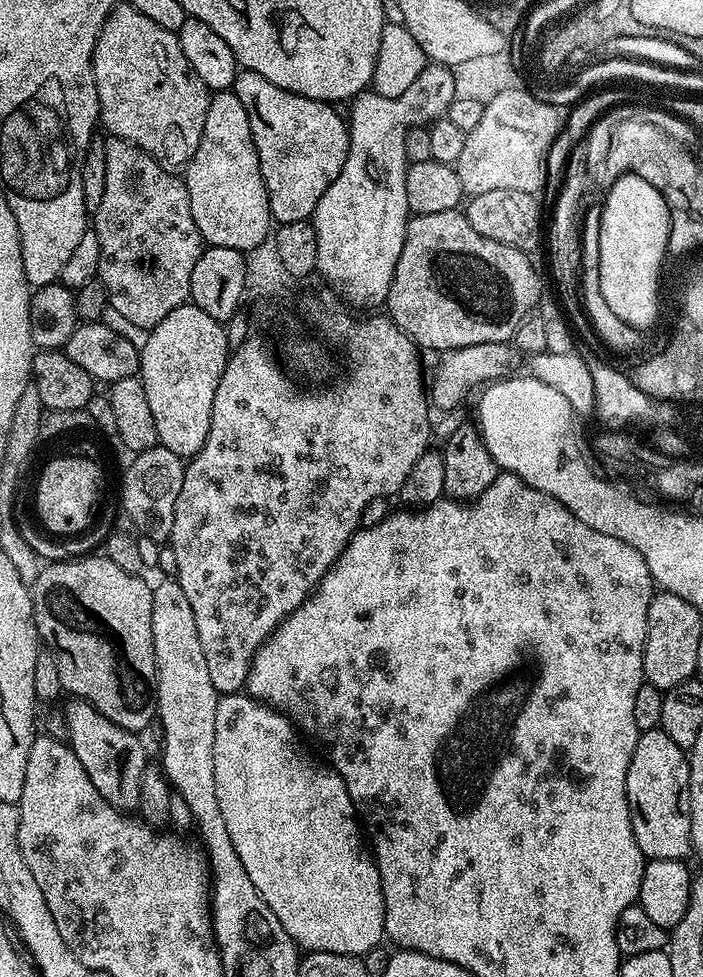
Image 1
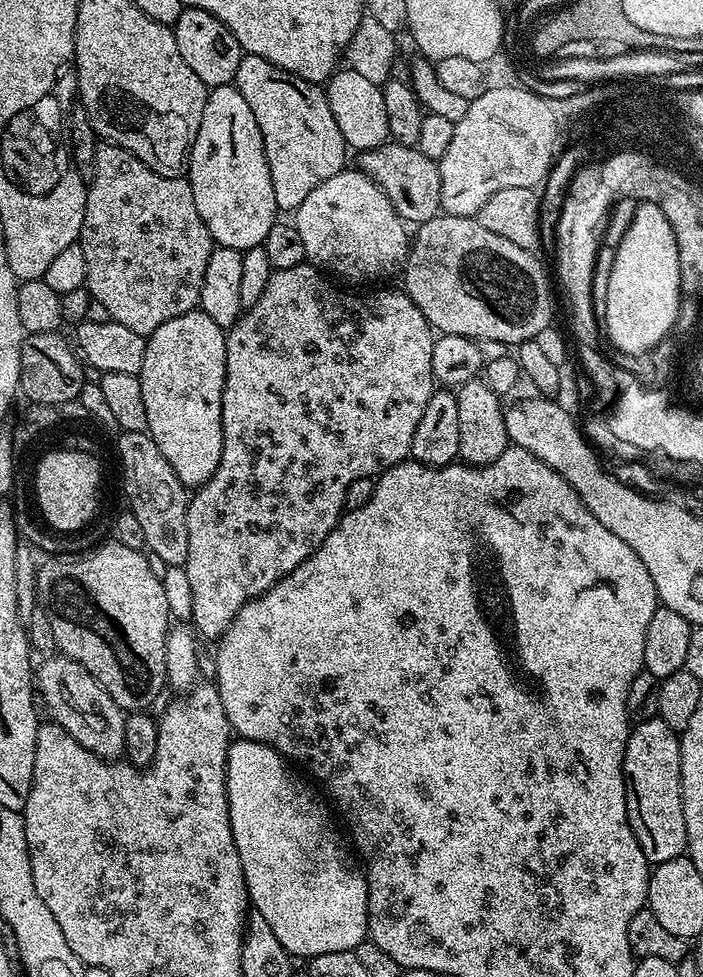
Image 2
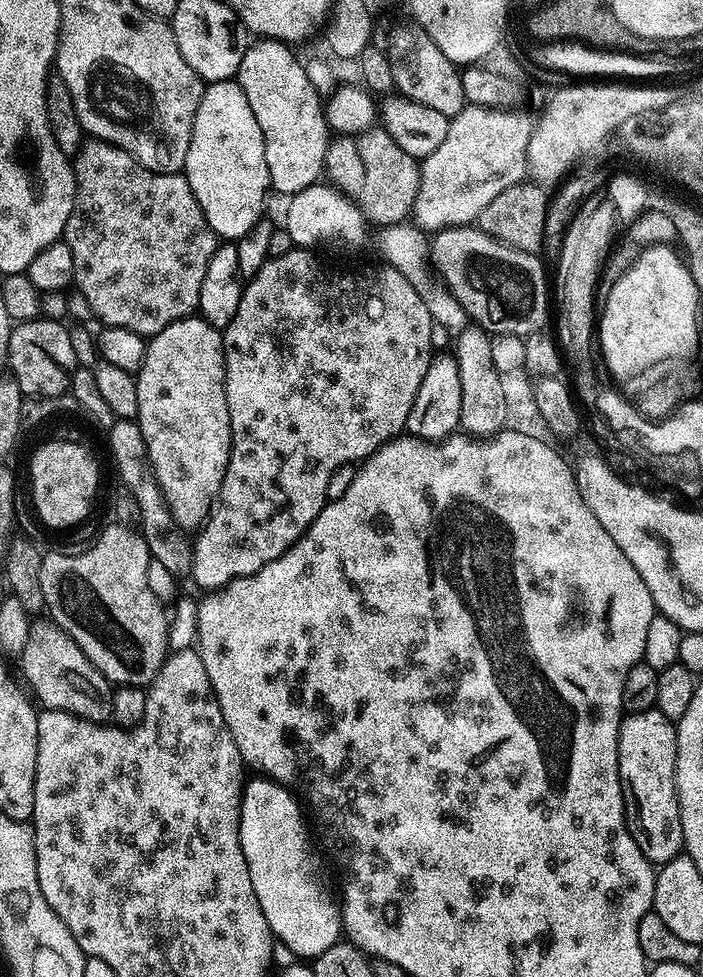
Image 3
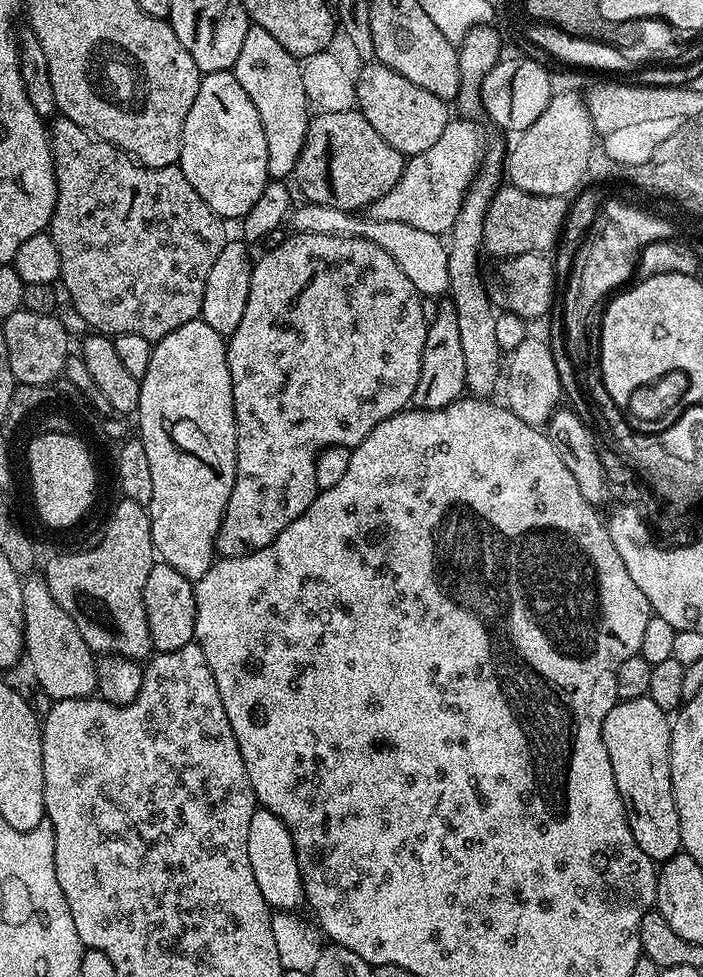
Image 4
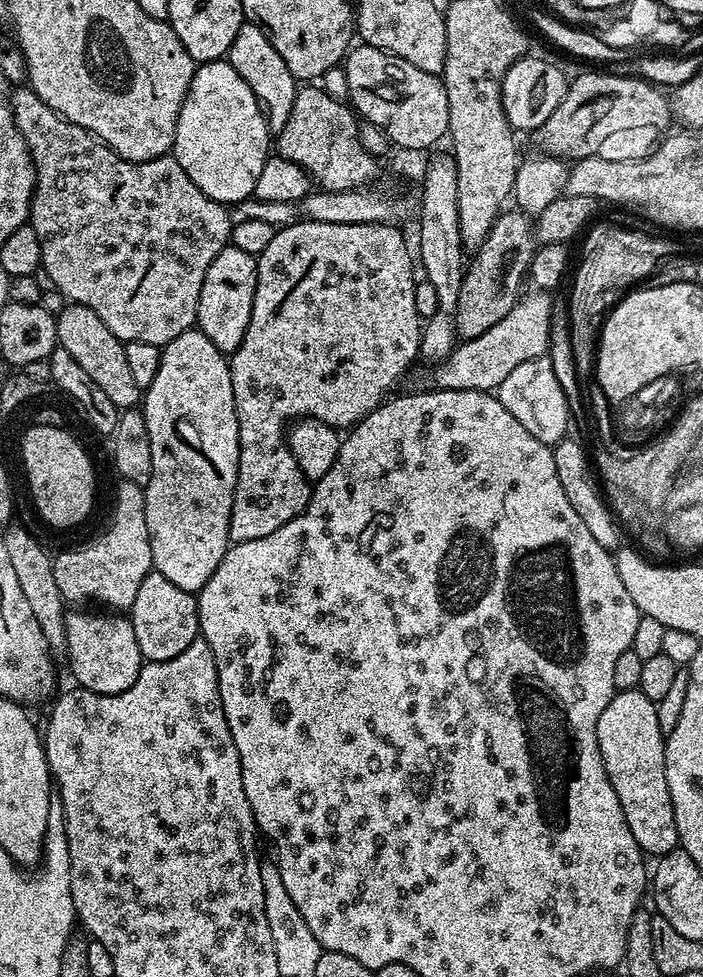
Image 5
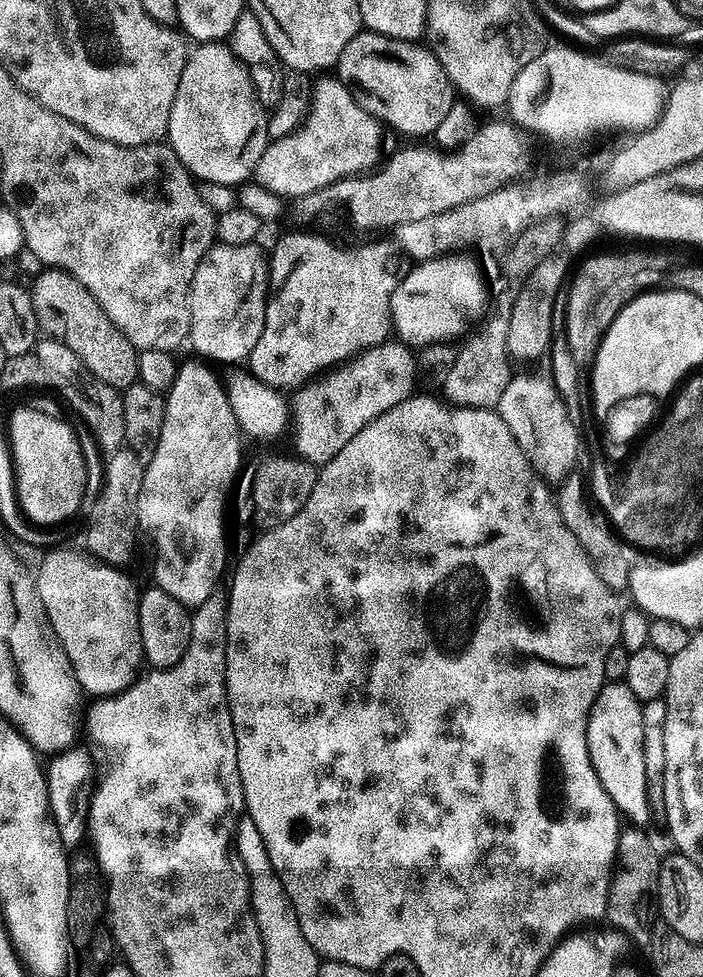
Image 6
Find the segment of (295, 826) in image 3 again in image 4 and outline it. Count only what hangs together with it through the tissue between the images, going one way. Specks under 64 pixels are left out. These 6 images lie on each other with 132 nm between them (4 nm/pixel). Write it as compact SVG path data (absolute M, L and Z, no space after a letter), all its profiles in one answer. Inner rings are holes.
M257 807L255 814L250 818L248 849L250 850L250 870L254 870L258 890L262 890L262 898L266 898L268 907L273 910L299 909L299 904L305 903L304 883L300 877L296 847L288 827L273 812Z

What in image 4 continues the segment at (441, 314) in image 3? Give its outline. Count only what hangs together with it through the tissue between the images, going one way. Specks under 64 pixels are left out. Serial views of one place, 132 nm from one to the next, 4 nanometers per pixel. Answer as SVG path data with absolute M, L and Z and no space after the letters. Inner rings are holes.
M301 203L297 205L288 216L288 226L293 233L310 233L310 234L334 234L335 236L362 237L364 240L372 241L375 245L381 246L386 250L398 266L402 267L402 272L406 274L410 282L413 282L417 292L423 297L445 295L449 288L449 258L447 243L440 237L430 234L429 231L415 229L404 222L382 222L375 220L371 216L352 213L330 207L328 205L318 205L318 203Z

